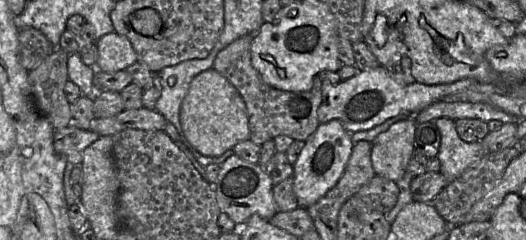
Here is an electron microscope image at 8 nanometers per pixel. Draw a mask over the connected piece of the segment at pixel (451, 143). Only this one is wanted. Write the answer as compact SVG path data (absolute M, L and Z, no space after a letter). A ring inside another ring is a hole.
M441 117L434 121L441 133L438 159L440 172L447 183L454 181L470 166L487 154L482 141L468 143L463 141L456 130L455 120Z

